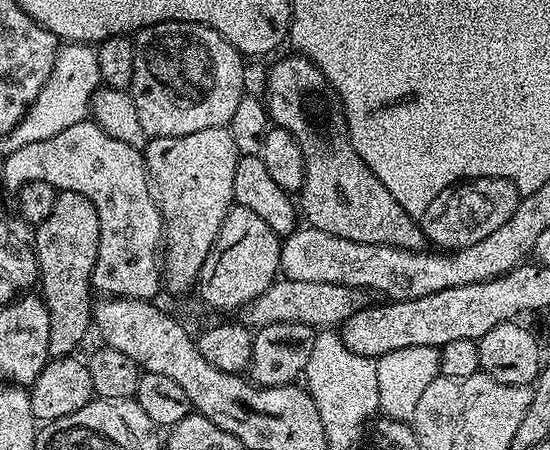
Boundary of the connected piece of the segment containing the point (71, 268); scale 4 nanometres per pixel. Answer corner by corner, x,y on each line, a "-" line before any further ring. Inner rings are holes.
59,191
50,216
35,227
34,234
36,263
40,269
38,290
50,316
48,356
49,359
67,358
77,353
76,349
83,344
93,325
92,273
100,257
100,221
96,206
78,192

